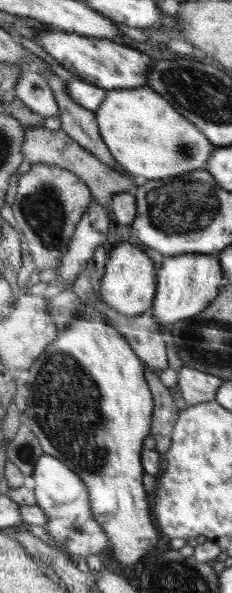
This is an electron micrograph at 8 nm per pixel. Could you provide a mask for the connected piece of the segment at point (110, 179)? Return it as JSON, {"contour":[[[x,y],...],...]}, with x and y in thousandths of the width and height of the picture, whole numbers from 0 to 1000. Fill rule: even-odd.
{"contour":[[[125,212],[116,228],[108,228],[103,253],[112,272],[134,277],[237,275],[237,278],[332,293],[332,298],[384,315],[397,336],[440,347],[466,349],[504,327],[556,320],[573,310],[556,295],[539,295],[539,290],[504,288],[500,283],[470,282],[461,275],[418,268],[397,256],[345,248],[306,229],[267,219],[216,221],[194,214]]]}

